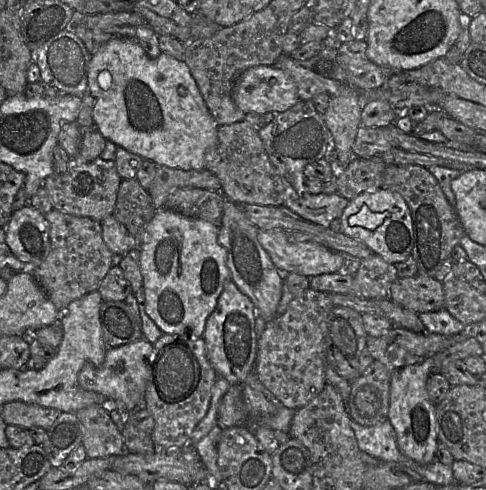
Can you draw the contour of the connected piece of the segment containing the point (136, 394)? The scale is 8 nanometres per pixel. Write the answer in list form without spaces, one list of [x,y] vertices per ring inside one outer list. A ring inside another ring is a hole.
[[[145,339],[108,348],[105,360],[99,367],[86,363],[78,373],[77,380],[85,390],[100,393],[124,413],[133,412],[144,406],[144,395],[149,377],[148,358],[153,345]]]

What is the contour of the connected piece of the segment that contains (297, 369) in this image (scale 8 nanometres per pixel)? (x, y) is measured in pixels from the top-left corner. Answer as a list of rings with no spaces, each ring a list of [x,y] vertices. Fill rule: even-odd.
[[[307,289],[300,296],[294,297],[282,314],[268,320],[264,331],[258,336],[252,371],[262,385],[287,408],[303,407],[320,394],[327,384],[325,338],[334,308],[332,294]]]

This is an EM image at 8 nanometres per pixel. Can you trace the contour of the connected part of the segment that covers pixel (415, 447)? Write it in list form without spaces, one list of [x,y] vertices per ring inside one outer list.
[[[434,355],[420,363],[408,365],[394,371],[390,382],[390,405],[388,420],[396,432],[400,451],[421,464],[429,464],[436,459],[438,434],[435,405],[427,394],[427,381],[434,372]]]

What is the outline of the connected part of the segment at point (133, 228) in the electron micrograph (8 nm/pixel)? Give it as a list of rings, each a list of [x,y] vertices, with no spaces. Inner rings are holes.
[[[136,178],[121,181],[113,215],[135,238],[137,247],[141,246],[142,236],[156,211],[147,189]]]

